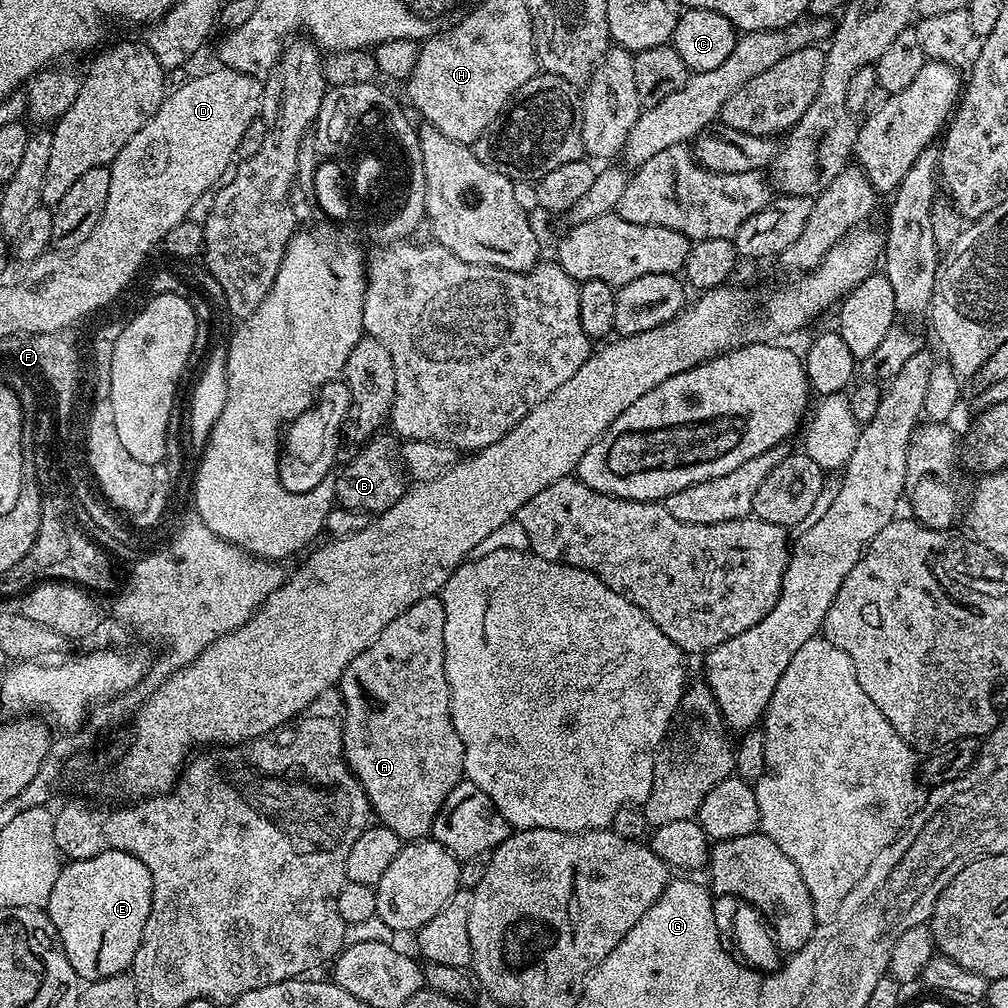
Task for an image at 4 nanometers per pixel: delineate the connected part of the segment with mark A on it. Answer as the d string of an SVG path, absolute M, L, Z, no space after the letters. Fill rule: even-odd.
M439 595L422 598L414 606L410 606L402 614L398 614L398 618L394 618L394 622L390 622L390 626L386 626L386 630L382 630L382 634L378 634L378 638L374 638L374 642L370 642L370 646L366 646L366 650L362 650L362 654L358 654L358 658L354 658L354 662L350 662L350 666L346 666L338 685L340 697L344 700L342 742L344 743L344 760L348 764L348 771L364 787L364 792L368 796L369 809L374 813L375 819L390 830L394 830L394 834L398 834L401 841L404 842L423 840L431 833L432 823L442 806L442 802L446 802L450 790L454 790L454 786L458 786L461 780L465 779L464 747L462 746L462 738L458 738L458 730L454 730L450 690L446 682L446 666L444 665L445 626L446 610Z

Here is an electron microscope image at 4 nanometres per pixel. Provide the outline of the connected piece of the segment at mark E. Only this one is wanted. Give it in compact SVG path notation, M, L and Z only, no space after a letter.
M103 852L94 858L85 860L74 860L65 863L58 874L58 882L54 882L54 890L50 890L50 902L47 906L47 914L58 938L64 947L66 958L70 958L70 966L79 974L81 981L91 982L93 980L105 980L111 976L125 975L131 969L134 962L134 954L138 954L138 946L142 942L142 930L146 930L146 918L150 918L150 906L152 905L152 875L138 858L134 858L125 852Z

